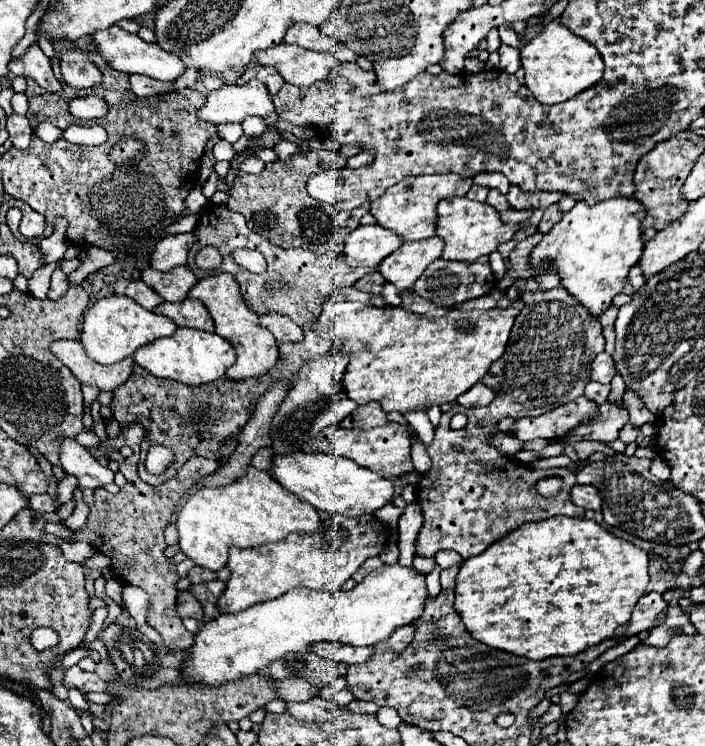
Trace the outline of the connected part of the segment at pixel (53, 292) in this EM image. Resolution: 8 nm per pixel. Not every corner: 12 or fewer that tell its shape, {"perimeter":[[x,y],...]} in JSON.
{"perimeter":[[60,269],[52,273],[48,298],[59,299],[70,285]]}

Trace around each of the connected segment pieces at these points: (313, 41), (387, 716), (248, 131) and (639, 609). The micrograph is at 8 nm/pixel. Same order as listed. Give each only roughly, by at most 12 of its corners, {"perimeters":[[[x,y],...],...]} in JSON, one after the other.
{"perimeters":[[[296,23],[286,31],[286,43],[324,51],[338,61],[356,61],[356,53],[322,35],[314,25]],[[382,707],[376,719],[384,727],[398,727],[402,719],[390,707]],[[248,117],[242,123],[244,135],[260,137],[266,125],[258,117]],[[660,593],[642,595],[638,601],[630,635],[658,627],[658,615],[668,603]]]}

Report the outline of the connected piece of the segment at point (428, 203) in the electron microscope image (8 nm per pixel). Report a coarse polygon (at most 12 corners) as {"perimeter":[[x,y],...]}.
{"perimeter":[[460,175],[402,179],[370,203],[404,243],[436,233],[436,205],[466,195]]}

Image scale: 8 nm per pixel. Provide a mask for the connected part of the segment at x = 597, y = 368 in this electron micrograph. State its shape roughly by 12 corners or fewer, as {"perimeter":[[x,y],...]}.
{"perimeter":[[608,353],[592,361],[592,379],[610,383],[616,369]]}

